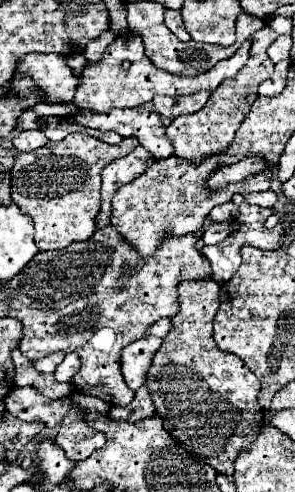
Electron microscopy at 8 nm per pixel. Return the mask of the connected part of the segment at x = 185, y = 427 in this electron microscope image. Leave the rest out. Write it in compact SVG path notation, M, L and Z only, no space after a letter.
M201 279L181 283L177 291L181 311L171 319L173 329L153 359L147 385L171 437L217 473L231 475L239 449L247 449L263 425L263 409L257 401L259 381L239 357L221 353L213 341L219 285Z

